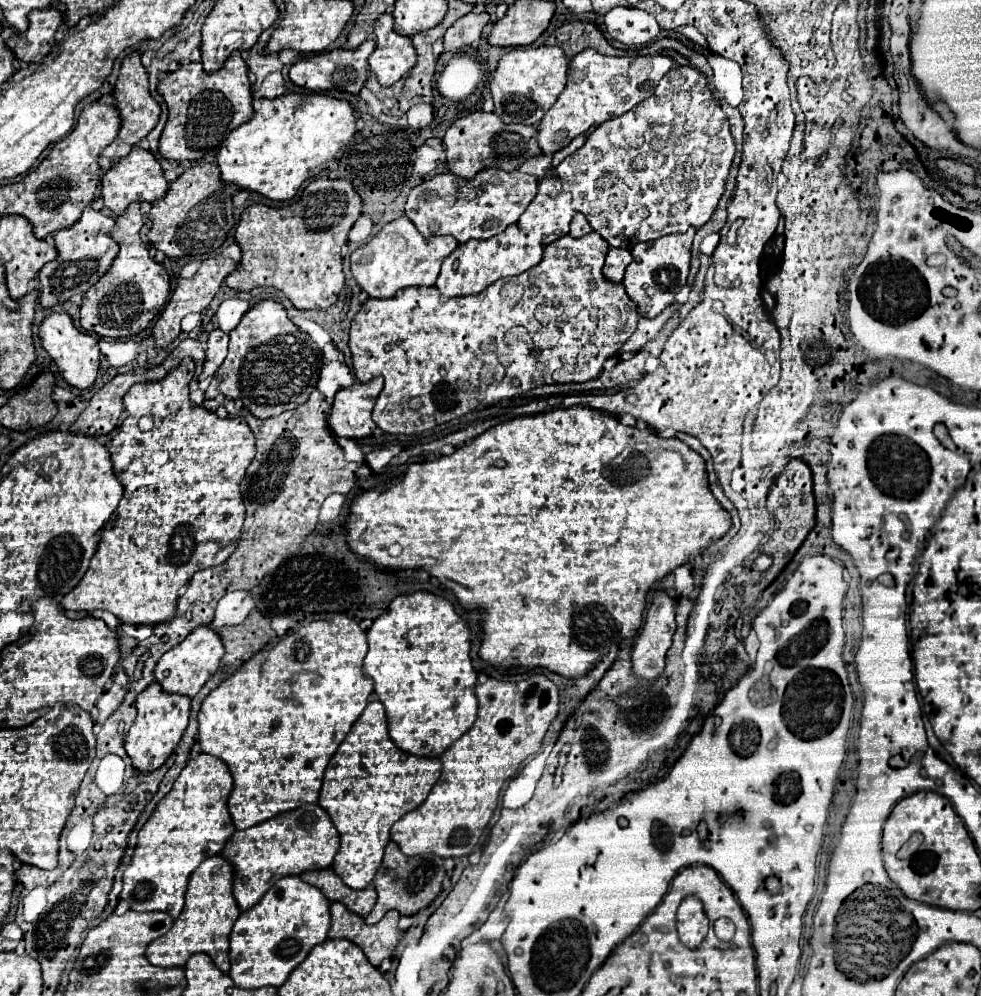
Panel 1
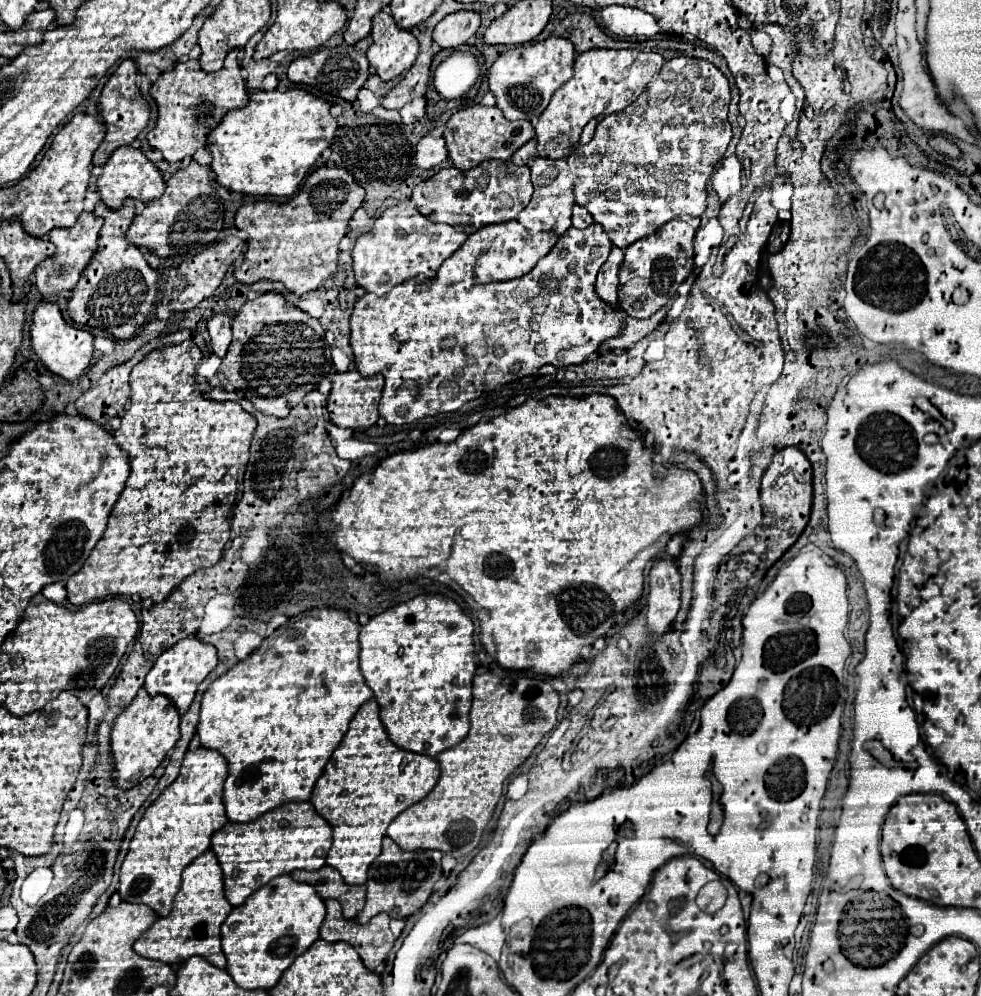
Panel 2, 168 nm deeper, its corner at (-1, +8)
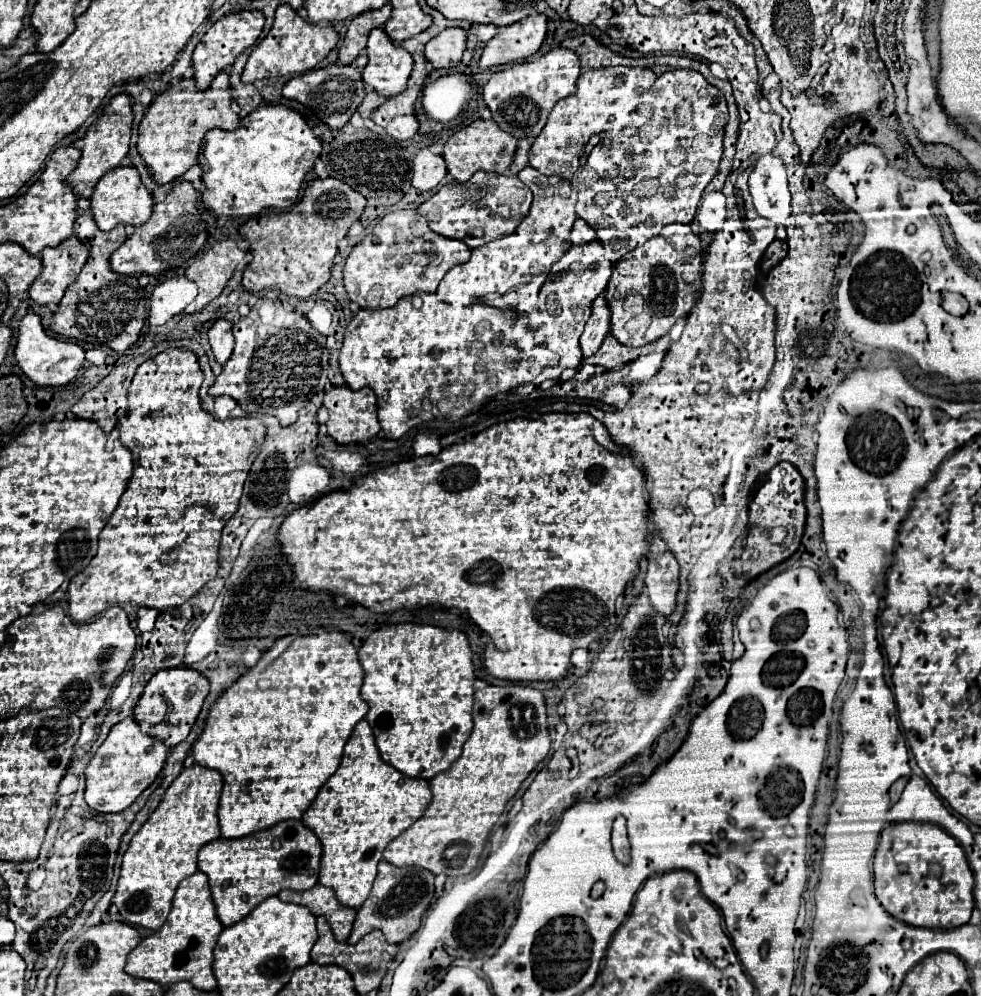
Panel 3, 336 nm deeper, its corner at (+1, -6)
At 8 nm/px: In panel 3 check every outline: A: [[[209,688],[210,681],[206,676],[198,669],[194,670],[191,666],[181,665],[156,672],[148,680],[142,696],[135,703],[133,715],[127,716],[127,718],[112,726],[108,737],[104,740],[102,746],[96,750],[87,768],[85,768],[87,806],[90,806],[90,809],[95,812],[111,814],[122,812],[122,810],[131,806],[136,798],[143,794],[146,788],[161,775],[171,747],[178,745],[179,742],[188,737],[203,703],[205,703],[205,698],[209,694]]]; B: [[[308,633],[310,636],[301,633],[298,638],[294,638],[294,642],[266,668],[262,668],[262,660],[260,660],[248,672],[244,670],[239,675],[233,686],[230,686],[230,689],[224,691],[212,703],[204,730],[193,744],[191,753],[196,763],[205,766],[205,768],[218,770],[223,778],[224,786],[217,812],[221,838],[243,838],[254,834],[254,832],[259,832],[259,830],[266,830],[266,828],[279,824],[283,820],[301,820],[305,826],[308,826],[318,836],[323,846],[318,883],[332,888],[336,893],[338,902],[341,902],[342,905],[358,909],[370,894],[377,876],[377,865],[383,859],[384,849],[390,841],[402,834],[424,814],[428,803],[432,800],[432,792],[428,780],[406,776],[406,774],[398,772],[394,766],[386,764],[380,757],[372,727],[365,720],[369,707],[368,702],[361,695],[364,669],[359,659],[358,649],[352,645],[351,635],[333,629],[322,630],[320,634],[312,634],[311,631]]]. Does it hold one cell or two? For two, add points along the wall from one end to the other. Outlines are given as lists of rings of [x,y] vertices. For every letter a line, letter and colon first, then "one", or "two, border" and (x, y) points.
A: two, border (133, 714), (135, 721), (143, 731), (160, 737), (170, 747)
B: two, border (364, 718), (351, 730), (343, 745), (336, 769), (320, 786), (301, 819)

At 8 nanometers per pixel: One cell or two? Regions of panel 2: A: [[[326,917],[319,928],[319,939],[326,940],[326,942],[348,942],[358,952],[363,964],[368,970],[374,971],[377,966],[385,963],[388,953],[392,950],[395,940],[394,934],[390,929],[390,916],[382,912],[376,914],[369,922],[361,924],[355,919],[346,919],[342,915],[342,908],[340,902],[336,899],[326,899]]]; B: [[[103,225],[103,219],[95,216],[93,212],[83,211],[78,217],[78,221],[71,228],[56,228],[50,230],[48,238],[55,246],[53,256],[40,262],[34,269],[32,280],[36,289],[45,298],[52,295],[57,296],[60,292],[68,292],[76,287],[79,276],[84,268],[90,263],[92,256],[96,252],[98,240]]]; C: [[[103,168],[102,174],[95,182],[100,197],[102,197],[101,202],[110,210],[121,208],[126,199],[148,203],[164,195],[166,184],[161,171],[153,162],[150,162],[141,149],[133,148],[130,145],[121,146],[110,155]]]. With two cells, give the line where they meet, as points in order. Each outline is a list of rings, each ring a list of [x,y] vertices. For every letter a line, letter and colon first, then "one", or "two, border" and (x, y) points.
A: one
B: one
C: one

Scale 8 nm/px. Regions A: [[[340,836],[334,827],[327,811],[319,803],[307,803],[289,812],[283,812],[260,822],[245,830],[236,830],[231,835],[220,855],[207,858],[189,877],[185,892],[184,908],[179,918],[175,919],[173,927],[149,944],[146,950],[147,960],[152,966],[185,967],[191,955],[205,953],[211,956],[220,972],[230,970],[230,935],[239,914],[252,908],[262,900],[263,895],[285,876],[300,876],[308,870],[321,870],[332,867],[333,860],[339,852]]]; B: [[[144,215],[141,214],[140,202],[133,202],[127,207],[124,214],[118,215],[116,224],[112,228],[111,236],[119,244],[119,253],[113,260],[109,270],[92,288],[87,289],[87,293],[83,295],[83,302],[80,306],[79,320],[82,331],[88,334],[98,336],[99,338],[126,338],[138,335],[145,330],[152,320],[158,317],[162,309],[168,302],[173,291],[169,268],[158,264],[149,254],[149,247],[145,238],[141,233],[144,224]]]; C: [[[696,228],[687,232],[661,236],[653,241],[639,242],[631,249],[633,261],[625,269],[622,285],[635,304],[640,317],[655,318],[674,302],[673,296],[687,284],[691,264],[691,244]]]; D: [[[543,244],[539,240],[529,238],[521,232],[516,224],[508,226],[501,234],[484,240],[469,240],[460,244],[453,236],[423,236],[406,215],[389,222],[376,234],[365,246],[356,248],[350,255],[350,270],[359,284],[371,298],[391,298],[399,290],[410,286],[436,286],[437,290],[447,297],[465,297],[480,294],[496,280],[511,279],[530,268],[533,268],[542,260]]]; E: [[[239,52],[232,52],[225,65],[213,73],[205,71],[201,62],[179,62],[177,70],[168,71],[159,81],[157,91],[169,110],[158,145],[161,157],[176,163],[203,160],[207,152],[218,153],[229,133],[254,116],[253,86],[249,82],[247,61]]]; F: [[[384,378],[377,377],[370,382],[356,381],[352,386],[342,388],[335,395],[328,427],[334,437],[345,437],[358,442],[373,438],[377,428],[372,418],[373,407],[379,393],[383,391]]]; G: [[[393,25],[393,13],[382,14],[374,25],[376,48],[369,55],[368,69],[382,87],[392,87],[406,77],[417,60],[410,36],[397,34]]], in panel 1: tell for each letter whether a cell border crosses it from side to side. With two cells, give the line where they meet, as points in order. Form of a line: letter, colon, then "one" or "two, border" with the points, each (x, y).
A: two, border (219, 855), (232, 867), (232, 895), (236, 904), (242, 910)
B: one
C: one
D: two, border (459, 244), (441, 262), (434, 285)
E: one
F: one
G: one

